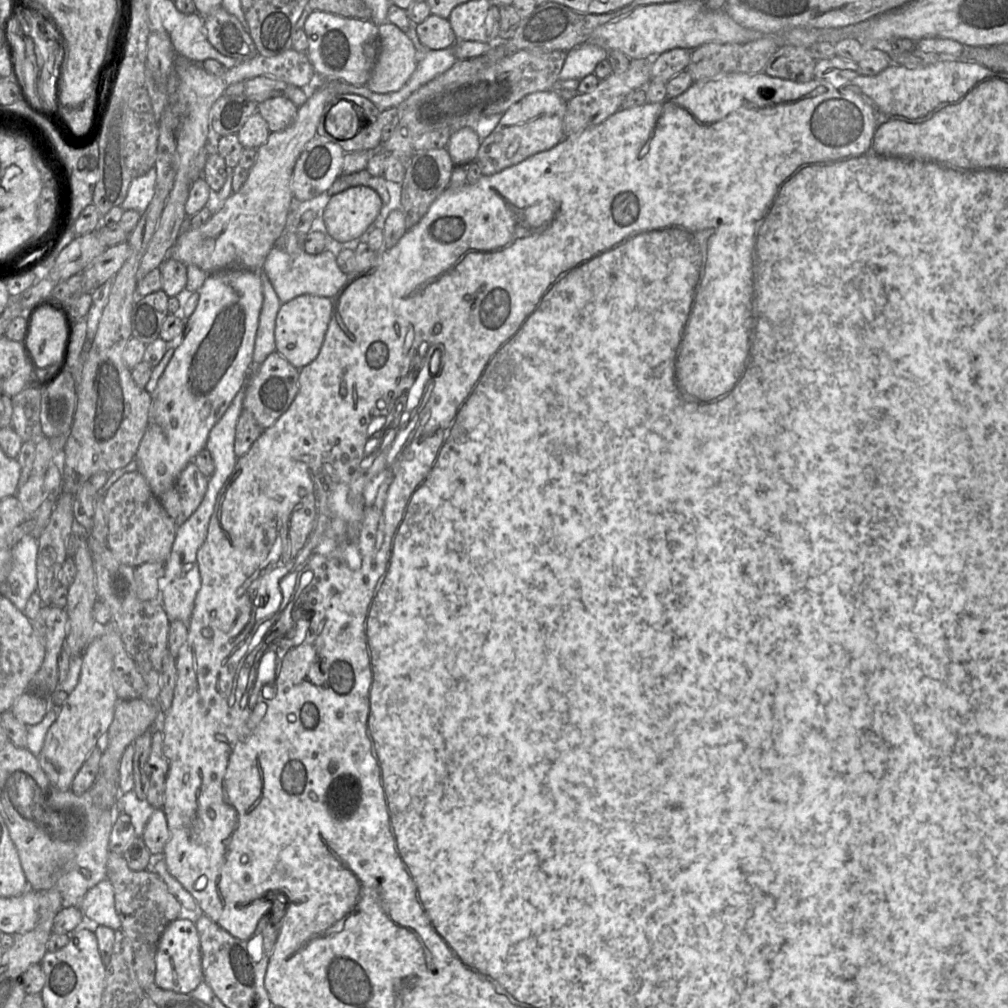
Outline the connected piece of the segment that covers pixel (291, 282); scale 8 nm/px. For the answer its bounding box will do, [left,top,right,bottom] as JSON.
[263,234,348,303]

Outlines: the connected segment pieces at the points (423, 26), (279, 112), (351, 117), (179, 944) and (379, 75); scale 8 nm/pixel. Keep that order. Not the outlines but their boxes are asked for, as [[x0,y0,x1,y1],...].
[[416,14,458,50],[257,97,298,132],[325,100,370,140],[155,918,204,994],[366,23,417,93]]

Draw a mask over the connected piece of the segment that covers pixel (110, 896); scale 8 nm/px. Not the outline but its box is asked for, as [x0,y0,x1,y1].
[79,879,121,931]

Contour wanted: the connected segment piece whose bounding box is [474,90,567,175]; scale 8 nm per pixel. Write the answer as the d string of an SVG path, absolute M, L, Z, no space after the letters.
M554 90L529 94L502 114L495 129L483 140L474 162L483 175L493 175L529 157L555 147L564 138L567 101Z

